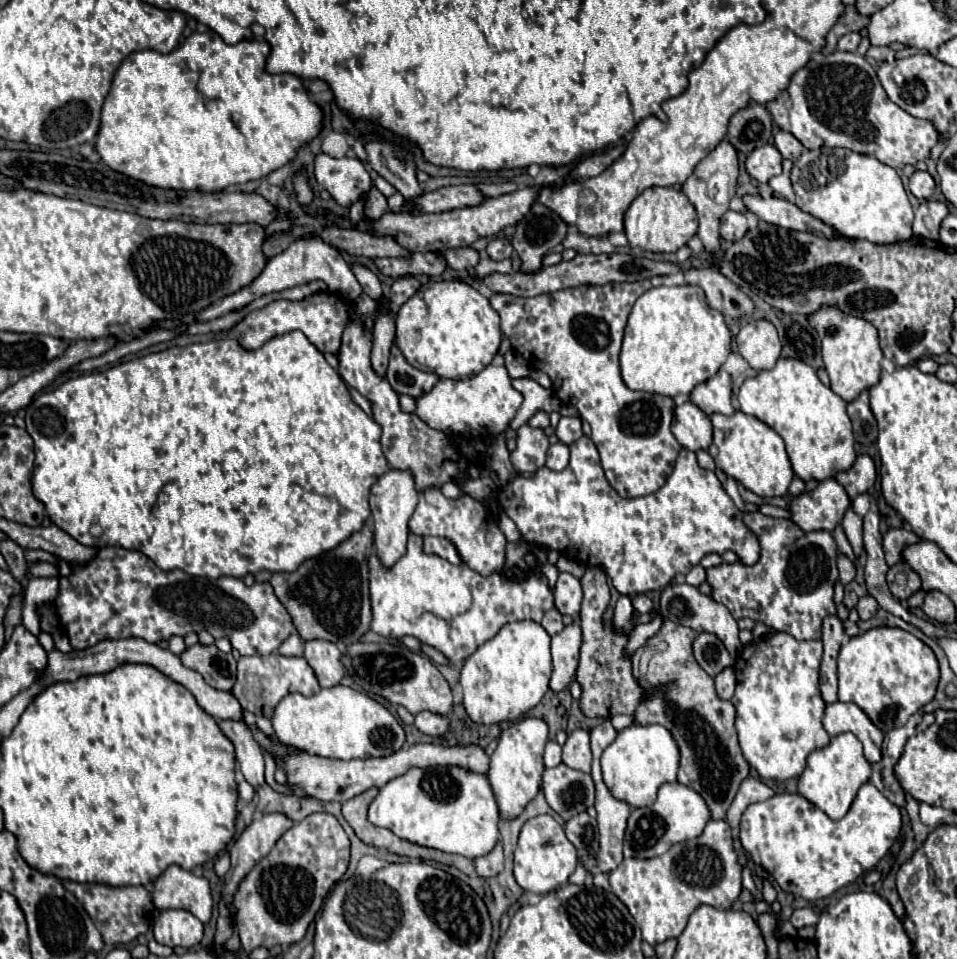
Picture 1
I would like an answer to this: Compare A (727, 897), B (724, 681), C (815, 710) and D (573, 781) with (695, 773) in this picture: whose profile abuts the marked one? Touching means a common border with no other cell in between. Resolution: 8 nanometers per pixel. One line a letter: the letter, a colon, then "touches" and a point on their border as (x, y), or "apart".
A: touches (717, 819)
B: touches (716, 692)
C: touches (737, 736)
D: apart

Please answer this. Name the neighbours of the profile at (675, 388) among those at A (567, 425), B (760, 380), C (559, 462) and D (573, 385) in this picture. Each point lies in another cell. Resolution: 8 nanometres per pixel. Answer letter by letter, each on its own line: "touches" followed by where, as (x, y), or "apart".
A: apart
B: apart
C: apart
D: touches (620, 351)

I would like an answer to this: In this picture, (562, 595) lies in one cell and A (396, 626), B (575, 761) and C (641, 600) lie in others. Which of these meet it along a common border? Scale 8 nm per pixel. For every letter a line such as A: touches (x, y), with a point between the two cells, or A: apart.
A: touches (553, 597)
B: apart
C: apart

